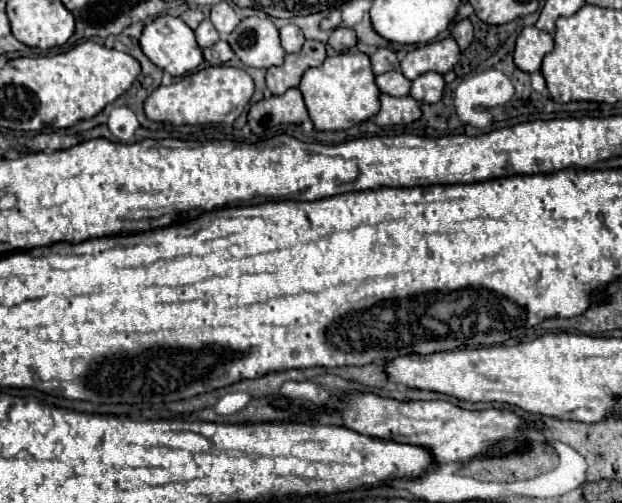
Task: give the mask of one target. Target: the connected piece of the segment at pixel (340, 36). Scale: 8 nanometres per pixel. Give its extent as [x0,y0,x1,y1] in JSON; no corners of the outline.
[329,27,357,53]

